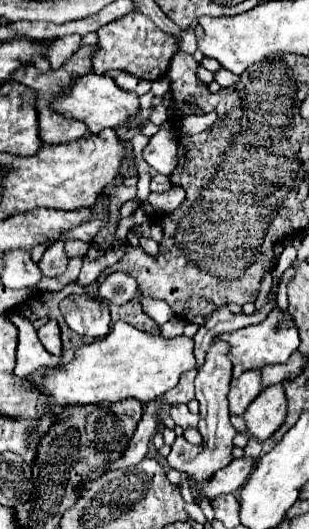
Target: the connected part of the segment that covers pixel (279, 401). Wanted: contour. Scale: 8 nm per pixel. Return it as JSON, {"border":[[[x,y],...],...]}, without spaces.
{"border":[[[283,386],[263,388],[261,394],[247,406],[243,418],[247,432],[259,442],[271,438],[271,434],[283,424],[287,416],[287,400]]]}

